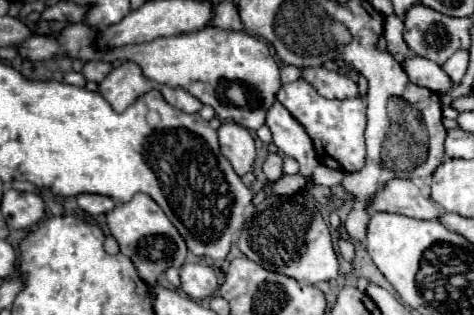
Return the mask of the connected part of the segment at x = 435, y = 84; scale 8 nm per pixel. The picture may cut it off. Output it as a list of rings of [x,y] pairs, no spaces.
[[[411,57],[405,61],[403,69],[409,75],[411,83],[419,87],[427,87],[437,95],[445,95],[447,91],[453,89],[451,77],[447,77],[447,73],[433,61],[427,61],[423,57]]]

